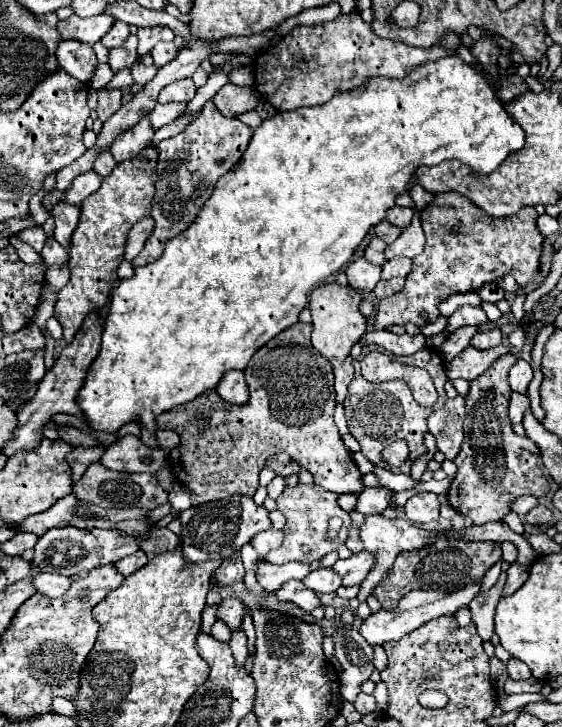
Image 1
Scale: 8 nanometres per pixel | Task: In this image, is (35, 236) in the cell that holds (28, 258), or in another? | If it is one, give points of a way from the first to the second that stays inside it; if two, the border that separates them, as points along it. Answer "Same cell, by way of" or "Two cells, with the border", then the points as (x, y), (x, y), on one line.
Two cells, with the border (17, 235), (21, 240), (23, 240), (23, 242), (26, 242), (27, 244), (29, 244), (29, 246), (32, 246), (35, 252), (40, 253)

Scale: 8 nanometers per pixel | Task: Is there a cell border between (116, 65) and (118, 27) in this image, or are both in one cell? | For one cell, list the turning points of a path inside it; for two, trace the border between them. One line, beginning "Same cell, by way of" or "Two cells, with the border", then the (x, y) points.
Two cells, with the border (110, 49), (115, 49), (119, 46), (122, 46), (132, 33)

